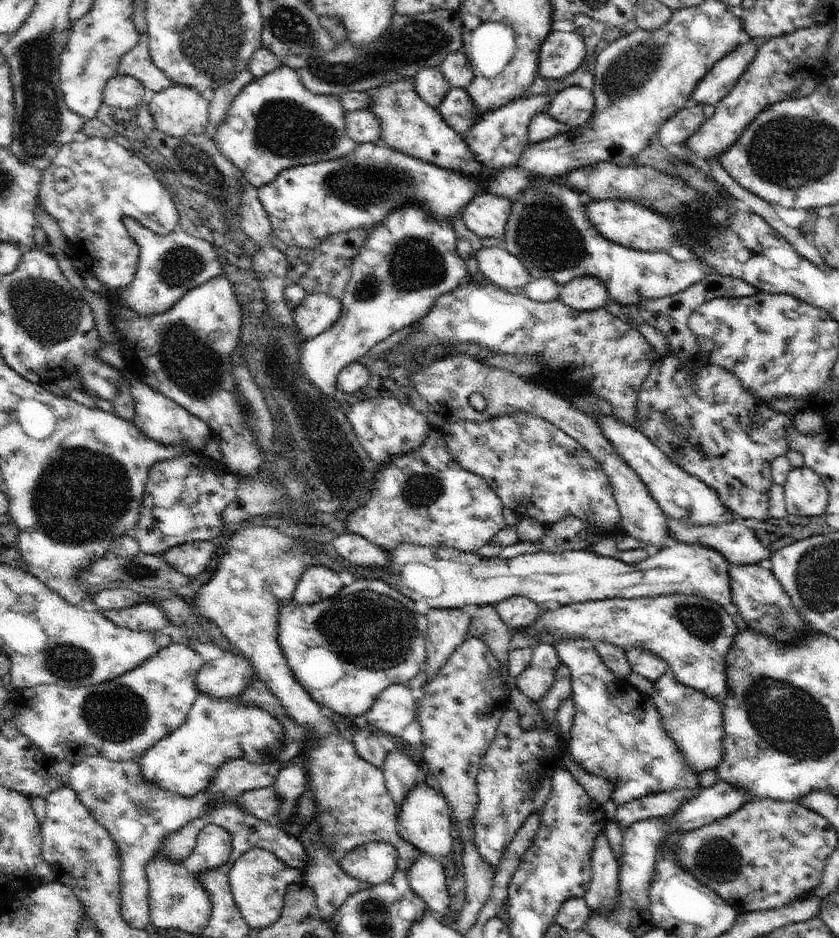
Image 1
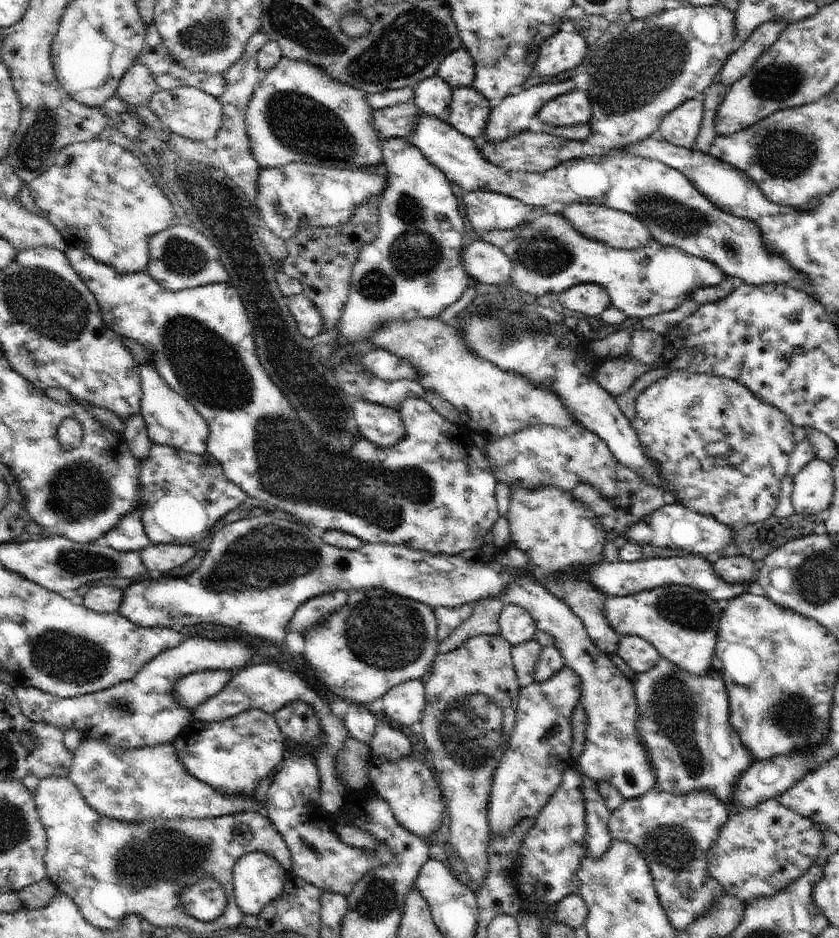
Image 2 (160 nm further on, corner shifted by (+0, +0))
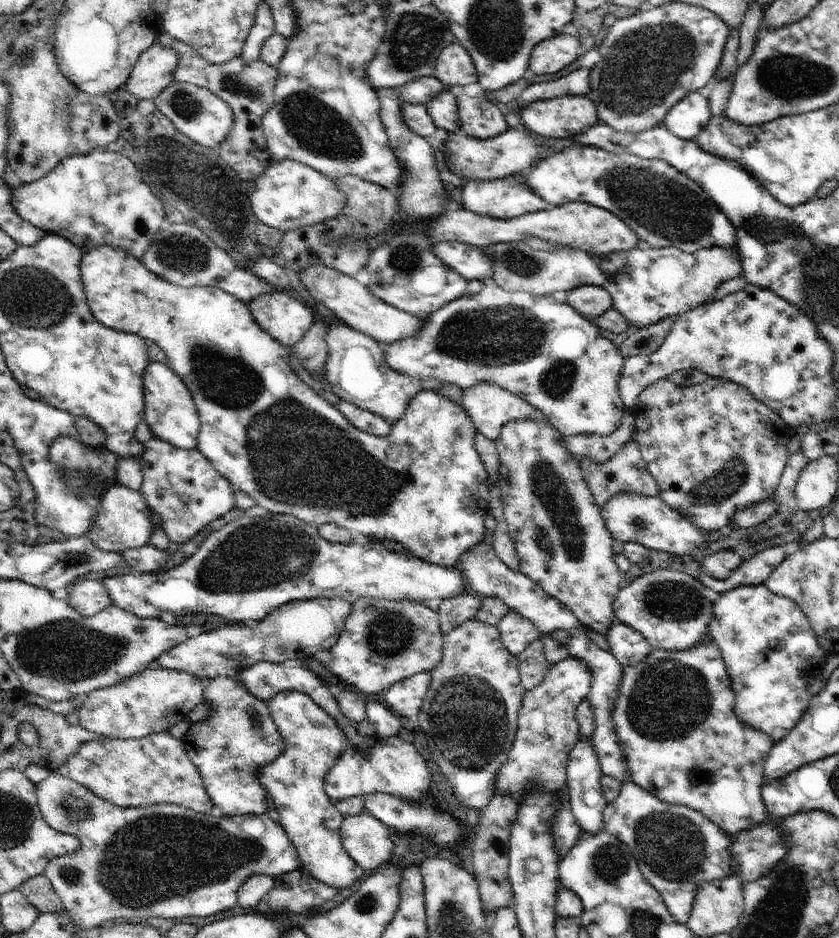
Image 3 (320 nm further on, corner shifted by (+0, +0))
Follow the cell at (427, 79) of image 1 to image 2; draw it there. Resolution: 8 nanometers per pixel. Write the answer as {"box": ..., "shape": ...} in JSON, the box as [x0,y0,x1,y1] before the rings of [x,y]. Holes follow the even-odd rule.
{"box":[412,75,453,123],"shape":[[[435,75],[422,80],[414,87],[412,102],[419,108],[419,111],[436,116],[442,122],[448,123],[448,116],[450,116],[448,108],[452,101],[452,92],[453,89],[442,78]]]}

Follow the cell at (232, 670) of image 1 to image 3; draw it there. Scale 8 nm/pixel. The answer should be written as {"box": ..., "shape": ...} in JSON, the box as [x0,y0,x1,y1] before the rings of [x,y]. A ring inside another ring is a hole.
{"box":[77,666,208,740],"shape":[[[156,666],[154,669],[144,669],[143,672],[129,676],[118,684],[108,688],[89,692],[84,698],[81,707],[77,708],[80,724],[89,731],[98,733],[106,738],[122,740],[140,740],[145,736],[167,731],[173,721],[188,718],[190,712],[198,703],[202,702],[203,692],[208,680],[201,680],[197,676],[184,671],[175,671]]]}

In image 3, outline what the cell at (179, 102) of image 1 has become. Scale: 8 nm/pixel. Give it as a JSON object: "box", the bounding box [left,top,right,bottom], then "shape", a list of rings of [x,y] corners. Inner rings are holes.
{"box":[153,82,235,148],"shape":[[[174,82],[153,99],[158,110],[186,136],[205,147],[216,148],[225,142],[235,125],[232,107],[210,89],[192,83]]]}

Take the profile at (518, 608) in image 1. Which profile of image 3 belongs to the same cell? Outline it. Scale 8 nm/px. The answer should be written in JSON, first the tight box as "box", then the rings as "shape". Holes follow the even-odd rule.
{"box":[497,610,544,658],"shape":[[[510,610],[500,619],[497,627],[502,644],[516,658],[531,642],[544,635],[530,620]]]}

